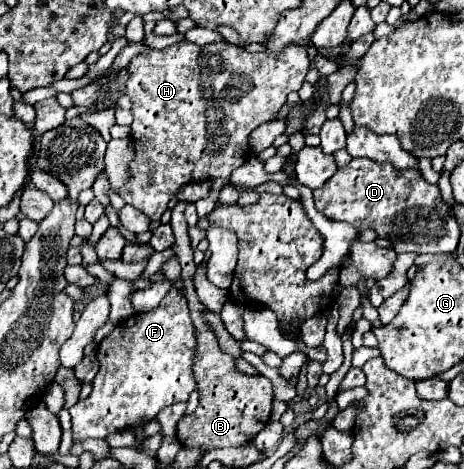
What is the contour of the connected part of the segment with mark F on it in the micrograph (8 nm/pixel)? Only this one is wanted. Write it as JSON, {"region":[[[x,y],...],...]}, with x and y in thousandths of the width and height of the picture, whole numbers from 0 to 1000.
{"region":[[[371,614],[349,648],[323,665],[302,665],[246,704],[211,733],[207,763],[216,789],[198,810],[198,840],[151,870],[155,938],[233,934],[254,917],[280,917],[319,904],[341,878],[379,857],[405,857],[422,827],[414,802],[418,695],[405,670],[401,631]]]}

